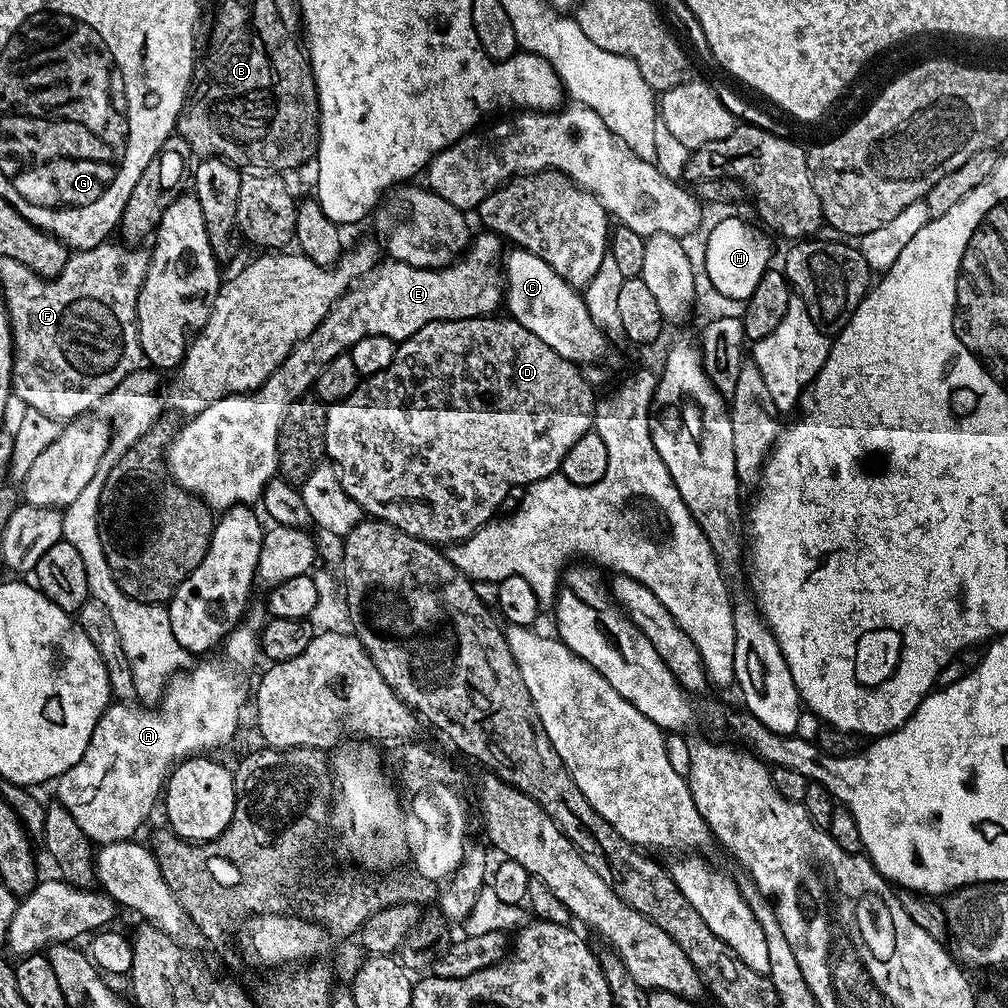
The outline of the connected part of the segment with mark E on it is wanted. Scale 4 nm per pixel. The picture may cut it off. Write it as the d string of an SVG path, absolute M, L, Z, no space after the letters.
M480 232L461 258L444 268L414 267L386 260L361 277L260 388L222 398L184 422L180 433L175 433L166 445L170 457L166 464L168 475L177 486L199 496L213 510L227 510L235 504L255 505L263 497L268 481L278 472L276 443L282 422L291 413L292 404L315 387L322 370L334 358L345 355L369 335L390 338L399 344L432 321L489 316L501 307L502 276L497 269L494 271L494 263L497 265L503 257L504 242L494 232Z

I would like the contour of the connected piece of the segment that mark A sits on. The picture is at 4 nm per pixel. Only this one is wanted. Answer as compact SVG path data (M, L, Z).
M241 622L241 623L237 624L235 630L233 630L232 633L230 633L228 635L227 640L224 641L224 643L222 645L222 651L224 651L224 660L208 660L208 659L212 659L212 658L204 658L204 659L201 659L204 661L202 661L201 664L197 666L197 668L189 667L187 670L181 670L181 671L177 672L176 675L173 676L171 680L169 680L168 685L164 687L164 694L163 694L163 696L161 696L159 705L155 710L153 710L151 707L148 707L148 706L137 706L135 703L132 703L132 702L112 702L112 703L109 703L108 709L105 710L105 712L102 714L102 718L100 719L100 721L97 722L97 724L94 726L94 734L92 735L92 737L90 738L90 742L86 746L86 750L82 754L82 758L78 762L74 762L74 766L70 766L70 770L66 770L64 773L62 773L62 775L60 775L58 778L58 783L55 785L55 787L57 786L57 788L56 788L57 794L55 794L55 795L58 797L58 800L64 805L66 810L68 810L70 812L70 814L73 815L74 821L78 822L78 824L80 825L82 830L85 831L86 835L89 837L89 839L91 841L95 842L97 845L100 845L100 846L103 844L108 844L108 843L116 843L119 840L131 841L133 839L133 837L136 836L135 832L138 831L139 828L142 827L143 824L147 822L148 815L150 815L152 812L152 807L154 807L155 804L157 806L158 801L161 799L161 796L162 796L162 789L165 787L166 781L167 781L174 765L177 762L195 757L197 754L211 753L211 752L208 752L211 750L211 748L220 748L223 746L223 744L228 744L231 742L232 739L235 738L236 727L238 727L240 724L240 711L243 710L244 703L246 703L247 700L249 703L249 700L250 700L250 680L249 680L249 684L248 684L248 671L250 671L251 668L255 666L256 656L257 656L257 660L258 660L258 653L260 652L260 633L258 631L257 625L254 626L254 625L248 624L248 623L249 622Z

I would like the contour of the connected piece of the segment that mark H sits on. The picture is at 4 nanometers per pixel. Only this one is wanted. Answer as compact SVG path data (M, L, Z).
M734 216L718 221L709 232L704 246L704 270L711 286L724 298L743 302L754 292L754 287L771 265L772 246L768 235Z

